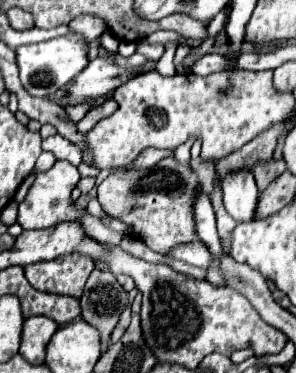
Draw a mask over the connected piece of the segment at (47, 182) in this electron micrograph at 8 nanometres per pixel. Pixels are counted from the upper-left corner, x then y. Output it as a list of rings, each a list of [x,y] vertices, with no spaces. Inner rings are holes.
[[[58,160],[52,170],[44,172],[44,174],[38,174],[36,180],[34,180],[34,184],[32,184],[32,188],[30,188],[30,192],[28,192],[28,196],[20,202],[18,224],[22,224],[24,230],[34,230],[34,228],[50,228],[50,226],[60,224],[60,222],[64,222],[64,220],[80,220],[82,226],[86,228],[86,232],[88,232],[90,236],[94,236],[94,238],[100,240],[100,242],[116,244],[116,246],[118,246],[120,240],[122,240],[120,234],[116,234],[116,232],[112,232],[110,228],[106,228],[104,224],[100,224],[92,214],[80,212],[80,208],[74,206],[70,194],[72,194],[72,190],[76,188],[78,180],[80,180],[80,174],[78,174],[78,170],[76,170],[76,166],[72,166],[72,164],[64,162],[64,160],[62,160],[62,162]]]

